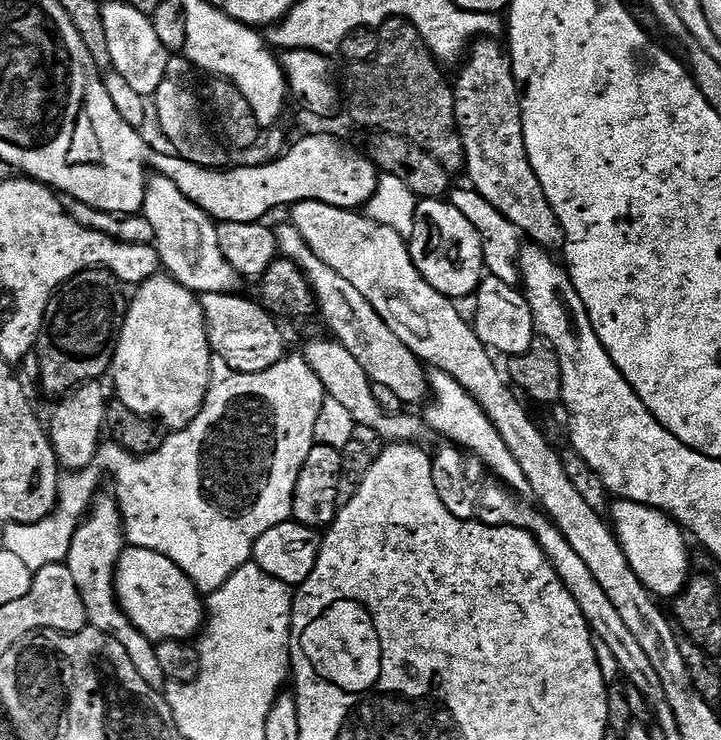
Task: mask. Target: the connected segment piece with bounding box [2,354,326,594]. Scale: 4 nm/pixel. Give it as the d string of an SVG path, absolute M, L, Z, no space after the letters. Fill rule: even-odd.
M285 355L284 359L279 360L270 370L259 372L258 374L235 372L233 368L226 366L226 362L213 359L212 377L210 378L210 386L208 387L208 393L204 399L204 405L200 413L194 418L194 422L190 422L190 426L165 435L160 449L154 454L141 456L139 458L127 452L125 448L119 448L114 442L101 443L100 451L96 453L89 468L81 468L79 472L65 471L63 475L61 475L56 508L45 520L39 520L33 524L3 525L3 551L14 554L15 557L20 559L34 574L42 571L43 568L51 564L65 563L68 558L68 551L70 550L70 542L74 538L76 529L80 527L81 520L89 515L92 501L95 500L98 495L98 489L96 489L96 487L99 486L100 479L103 478L104 472L109 472L109 474L116 479L114 495L117 504L120 506L120 515L124 517L125 541L134 548L154 550L154 554L166 554L166 558L170 558L170 562L174 562L174 566L181 568L184 573L195 582L201 593L211 594L216 592L228 581L230 576L234 574L234 570L238 570L242 565L252 560L254 546L258 542L258 538L262 538L262 534L266 534L266 530L276 528L279 524L285 524L287 520L292 519L292 495L294 494L294 486L298 486L298 474L302 474L302 462L306 462L306 454L310 454L312 445L316 443L316 439L314 438L314 426L318 423L318 410L322 410L322 402L325 399L322 382L318 382L318 374L314 374L314 370L310 370L310 366L304 360L303 355Z

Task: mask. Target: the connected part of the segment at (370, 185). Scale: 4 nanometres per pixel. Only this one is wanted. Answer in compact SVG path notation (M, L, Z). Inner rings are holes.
M304 136L281 160L272 160L269 164L256 164L253 168L232 168L229 172L214 168L203 168L189 160L182 160L175 154L169 154L164 160L163 175L176 181L178 190L190 198L213 221L229 224L230 222L242 222L243 224L258 224L265 219L267 212L275 208L287 209L313 200L322 202L326 206L338 206L349 210L360 210L367 205L368 200L375 194L380 181L378 169L367 155L364 156L356 148L335 140L332 136Z

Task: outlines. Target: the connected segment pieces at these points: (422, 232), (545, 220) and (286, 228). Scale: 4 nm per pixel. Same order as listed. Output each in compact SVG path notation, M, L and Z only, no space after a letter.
M447 199L420 200L416 206L414 234L410 237L414 266L449 300L460 302L463 296L471 297L486 275L484 267L484 241L478 230Z
M481 38L469 47L466 59L460 66L456 80L454 76L456 125L460 128L464 147L464 166L469 180L467 183L478 194L482 194L482 198L486 198L486 202L490 202L490 206L494 206L494 210L505 216L531 243L549 250L559 249L564 243L564 231L556 221L554 210L542 190L542 182L538 182L538 174L534 174L530 158L526 154L520 109L522 89L512 73L512 62L505 45L496 38Z
M291 222L275 225L274 231L279 255L285 260L292 260L304 272L316 296L318 316L332 331L329 332L331 339L350 350L351 356L361 364L362 370L366 370L373 384L388 387L392 393L398 394L398 398L402 398L406 406L423 405L430 396L430 376L421 360L408 349L406 342L402 342L402 338L398 338L398 334L394 334L394 330L390 330L390 326L378 318L378 310L374 310L374 306L362 298L361 292L351 282L346 282L338 270L326 266L326 262L322 262L322 258L318 258L318 254L306 246L302 234L298 234Z

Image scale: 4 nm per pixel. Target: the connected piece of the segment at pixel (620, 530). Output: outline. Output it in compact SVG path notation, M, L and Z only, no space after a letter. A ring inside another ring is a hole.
M617 499L610 508L610 524L634 574L638 574L638 578L653 597L675 598L683 592L684 585L690 579L687 544L689 541L684 529L672 517L645 504Z

